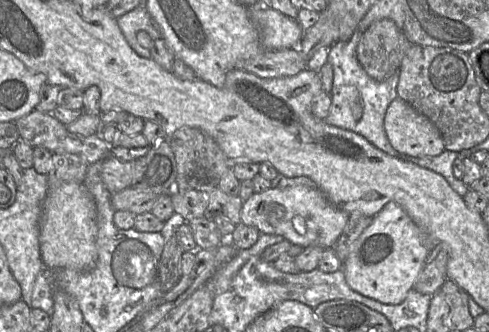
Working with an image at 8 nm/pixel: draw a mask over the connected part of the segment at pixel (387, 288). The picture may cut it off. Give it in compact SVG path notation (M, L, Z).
M390 201L373 217L372 223L352 246L352 251L342 267L346 282L351 289L366 297L384 304L400 304L414 287L429 253L435 245L436 243L430 244L427 236L398 203Z

